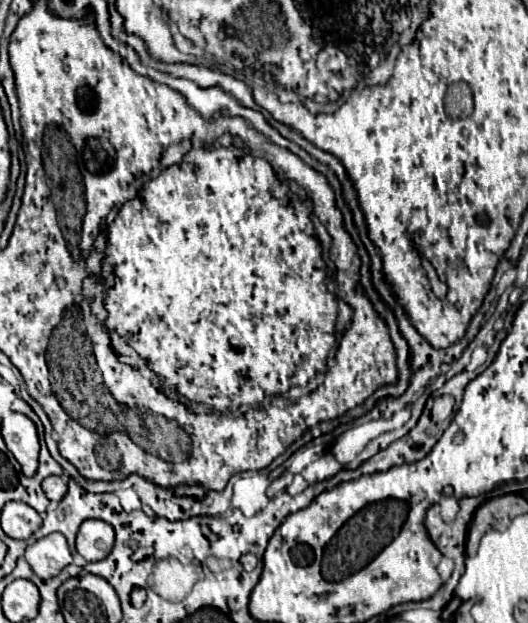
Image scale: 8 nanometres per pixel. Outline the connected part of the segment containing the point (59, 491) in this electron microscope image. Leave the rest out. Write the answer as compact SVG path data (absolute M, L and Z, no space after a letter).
M46 477L46 479L42 481L42 489L44 489L46 497L48 497L50 501L56 501L56 503L62 501L64 495L66 495L66 491L68 491L66 483L62 481L62 477Z

